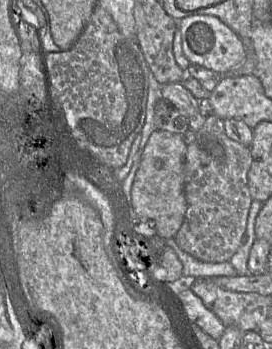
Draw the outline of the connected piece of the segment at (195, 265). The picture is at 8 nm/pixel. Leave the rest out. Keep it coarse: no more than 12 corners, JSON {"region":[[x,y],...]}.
{"region":[[165,239],[183,265],[182,275],[195,278],[235,276],[230,262],[201,261]]}

